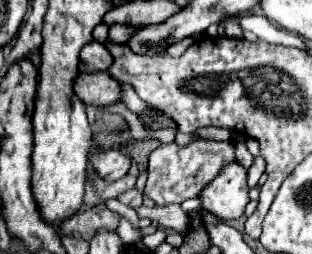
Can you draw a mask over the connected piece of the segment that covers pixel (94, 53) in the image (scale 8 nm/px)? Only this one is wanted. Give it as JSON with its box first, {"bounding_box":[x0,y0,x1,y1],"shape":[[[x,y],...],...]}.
{"bounding_box":[80,42,112,72],"shape":[[[90,42],[80,52],[80,70],[82,72],[98,72],[108,70],[112,66],[112,54],[100,42]]]}

